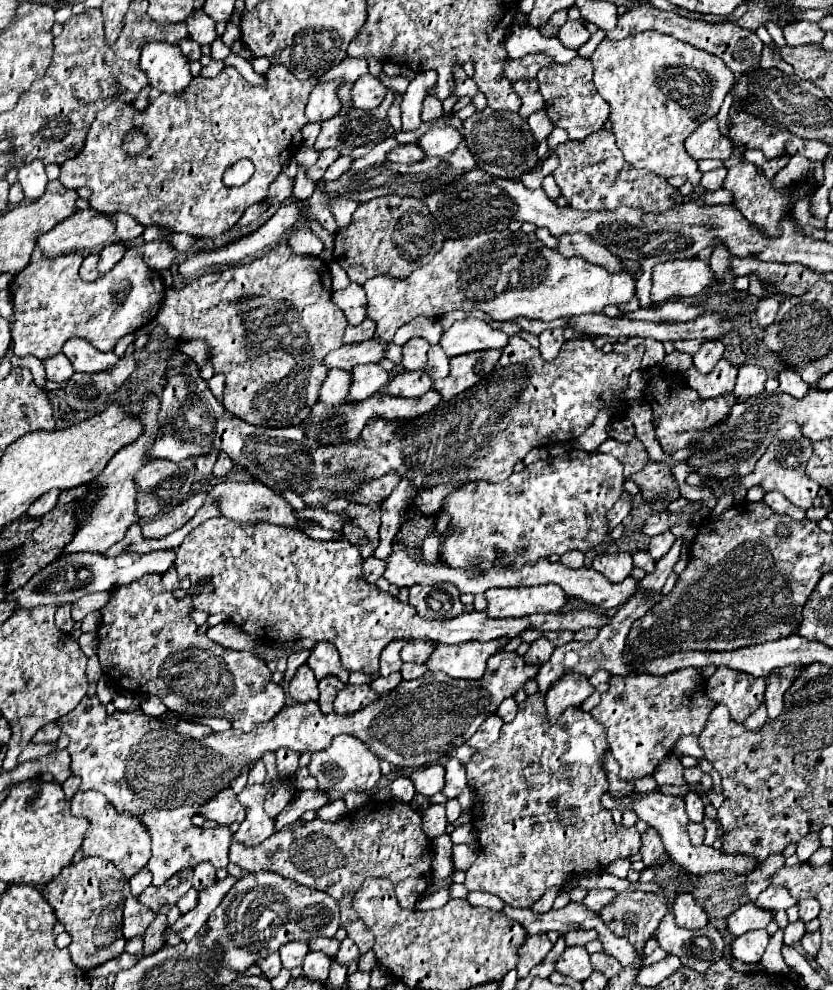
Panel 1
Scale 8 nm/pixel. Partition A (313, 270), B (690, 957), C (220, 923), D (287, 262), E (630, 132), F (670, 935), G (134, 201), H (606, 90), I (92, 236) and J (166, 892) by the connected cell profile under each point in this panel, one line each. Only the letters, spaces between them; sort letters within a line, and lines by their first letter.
A D
B F
C
E H
G
I
J

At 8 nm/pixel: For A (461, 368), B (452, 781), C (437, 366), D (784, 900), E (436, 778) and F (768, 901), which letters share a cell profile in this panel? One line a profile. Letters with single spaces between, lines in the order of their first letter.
A
B
C
D F
E

